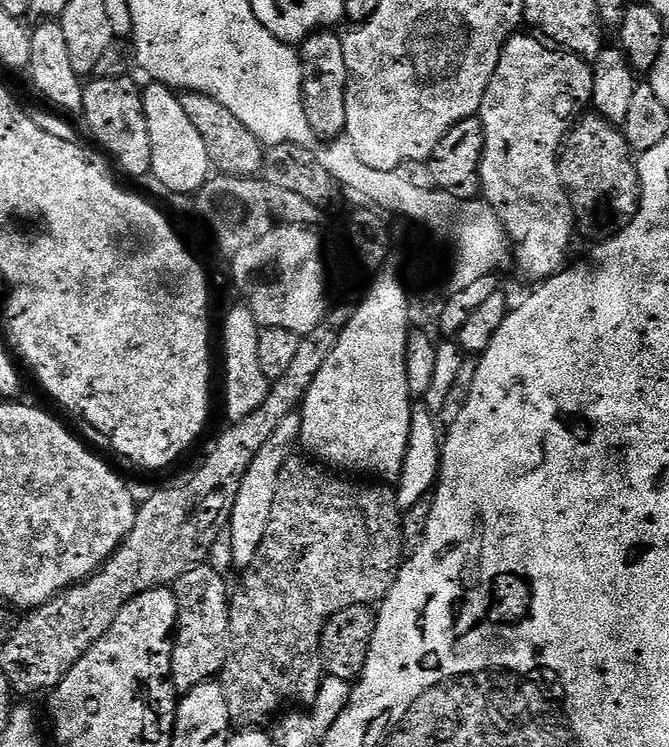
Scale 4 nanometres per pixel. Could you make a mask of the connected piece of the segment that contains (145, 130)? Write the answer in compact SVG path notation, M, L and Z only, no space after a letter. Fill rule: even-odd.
M131 75L119 76L118 78L102 78L101 80L92 78L83 85L84 90L84 109L82 111L82 118L85 118L86 124L91 134L96 138L97 142L102 144L103 148L116 160L117 164L130 176L136 178L140 176L148 176L152 169L152 151L150 150L150 138L149 138L149 127L146 126L146 118L144 114L144 98L142 95L141 85L136 85L132 81Z

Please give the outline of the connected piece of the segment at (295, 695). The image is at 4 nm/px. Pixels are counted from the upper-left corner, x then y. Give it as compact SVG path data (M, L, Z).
M293 458L286 462L286 466L282 466L282 474L278 474L278 494L274 494L274 510L270 510L270 526L266 526L266 538L262 538L262 546L258 546L258 554L254 554L254 562L250 562L250 566L243 569L241 576L244 577L241 578L240 585L237 588L235 585L230 596L228 606L230 610L228 649L226 650L226 662L218 679L222 686L222 694L226 694L226 706L230 706L230 718L233 725L236 726L264 726L268 719L271 721L281 709L288 706L283 706L283 704L288 704L291 700L297 700L300 703L297 705L300 706L311 706L318 696L319 687L322 686L326 675L322 654L320 653L320 639L326 622L338 610L344 610L346 606L379 605L394 586L394 582L400 573L400 566L406 559L404 518L396 497L395 487L388 482L355 484L352 480L343 480L340 477L343 475L333 474L321 467L319 463L313 462L311 459L308 460Z

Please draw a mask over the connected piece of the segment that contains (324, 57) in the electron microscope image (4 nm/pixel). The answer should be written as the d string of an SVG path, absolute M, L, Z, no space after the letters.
M321 30L318 32L310 33L306 39L299 45L298 51L300 54L300 65L302 66L302 90L304 91L304 109L307 114L307 121L310 122L310 126L316 132L317 137L324 140L336 139L337 136L344 132L345 120L346 120L346 90L348 89L348 71L346 70L346 54L344 53L344 41L338 35L335 36L335 31Z

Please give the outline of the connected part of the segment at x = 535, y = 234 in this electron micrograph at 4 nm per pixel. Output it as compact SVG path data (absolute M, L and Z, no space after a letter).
M517 34L504 43L498 66L482 98L478 119L484 127L484 153L478 188L484 191L483 199L497 212L506 234L512 240L515 267L537 276L537 281L543 282L565 267L564 259L572 244L573 211L559 178L557 159L565 137L581 113L592 103L594 74L591 63L581 56L549 46L543 39L532 36Z

